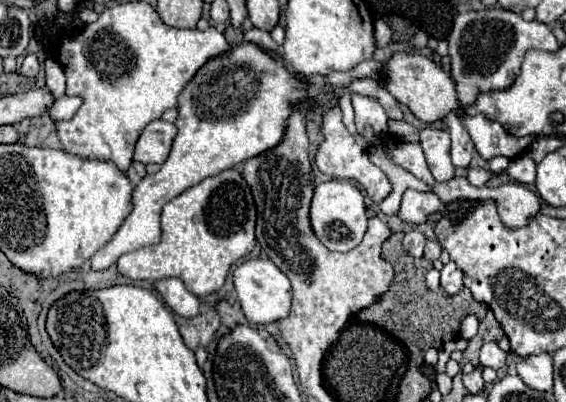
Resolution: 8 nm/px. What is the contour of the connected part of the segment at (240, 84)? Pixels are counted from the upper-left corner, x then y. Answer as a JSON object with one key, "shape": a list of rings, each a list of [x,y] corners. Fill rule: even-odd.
{"shape":[[[253,42],[231,46],[229,52],[211,58],[197,70],[193,80],[179,94],[177,136],[161,170],[143,178],[133,192],[133,212],[117,234],[91,258],[93,270],[105,270],[125,252],[157,244],[161,238],[161,208],[201,180],[221,174],[283,140],[291,110],[305,110],[313,104],[309,84],[285,62],[275,60]]]}

